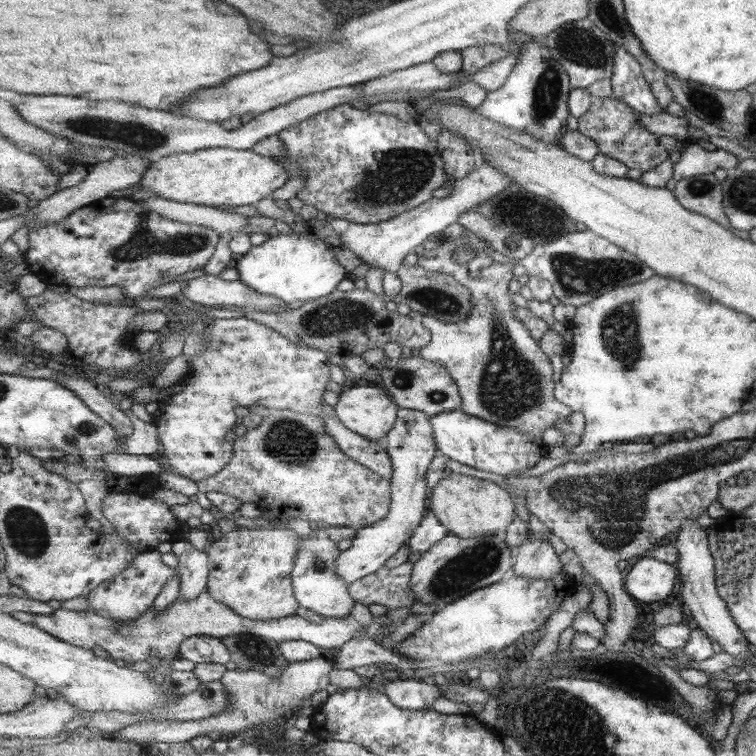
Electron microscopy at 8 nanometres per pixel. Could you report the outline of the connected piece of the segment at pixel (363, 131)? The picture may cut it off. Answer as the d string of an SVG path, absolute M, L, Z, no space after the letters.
M340 104L285 128L278 135L284 142L286 155L273 155L272 158L282 164L291 177L300 172L299 167L306 172L305 186L296 198L305 205L316 206L327 217L349 223L379 223L396 218L430 201L433 192L449 180L446 162L438 151L438 141L431 140L419 123L404 122L387 113L369 113L361 105Z

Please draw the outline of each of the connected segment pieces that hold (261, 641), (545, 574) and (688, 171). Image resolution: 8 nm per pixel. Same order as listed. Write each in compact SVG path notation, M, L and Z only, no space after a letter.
M239 633L222 638L229 647L237 668L262 670L272 677L280 677L288 660L279 648L279 642L259 635Z
M533 536L516 549L514 576L532 578L553 578L563 570L559 554L550 541L543 541L540 536Z
M693 142L683 150L680 161L675 165L674 179L679 182L698 174L713 174L719 168L728 171L737 168L739 158L723 149L713 151Z

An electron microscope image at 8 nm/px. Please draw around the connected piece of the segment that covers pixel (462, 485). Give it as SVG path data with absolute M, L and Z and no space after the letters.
M451 473L429 495L429 510L459 538L479 538L507 531L517 518L514 499L506 489L489 480Z

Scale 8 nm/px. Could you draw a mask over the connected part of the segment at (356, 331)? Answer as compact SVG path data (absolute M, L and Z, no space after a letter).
M354 288L349 292L335 290L327 297L319 298L313 301L306 301L300 308L287 309L281 312L261 312L258 310L246 311L245 315L251 320L256 320L269 328L274 328L299 346L309 346L317 350L324 350L329 354L341 354L344 356L361 356L363 352L372 348L384 348L390 342L398 342L401 346L408 346L410 349L421 349L426 347L432 341L432 332L418 318L410 318L408 315L399 314L399 312L387 310L385 303L388 298L381 294L375 294L371 290L361 290Z

